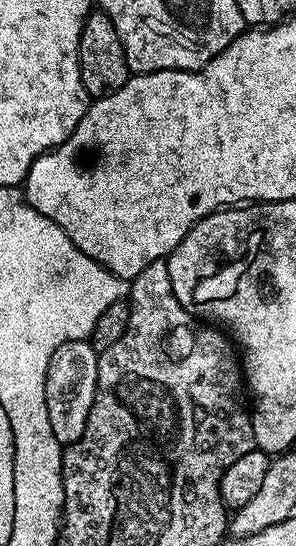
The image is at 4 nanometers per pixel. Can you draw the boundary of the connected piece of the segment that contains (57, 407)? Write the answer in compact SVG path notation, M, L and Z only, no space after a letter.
M86 339L81 341L65 341L53 353L49 361L49 369L45 377L45 405L49 409L49 426L53 428L53 437L64 445L75 443L81 433L85 433L85 421L89 421L89 409L93 409L93 401L97 393L97 369L99 368L100 352L91 348Z

